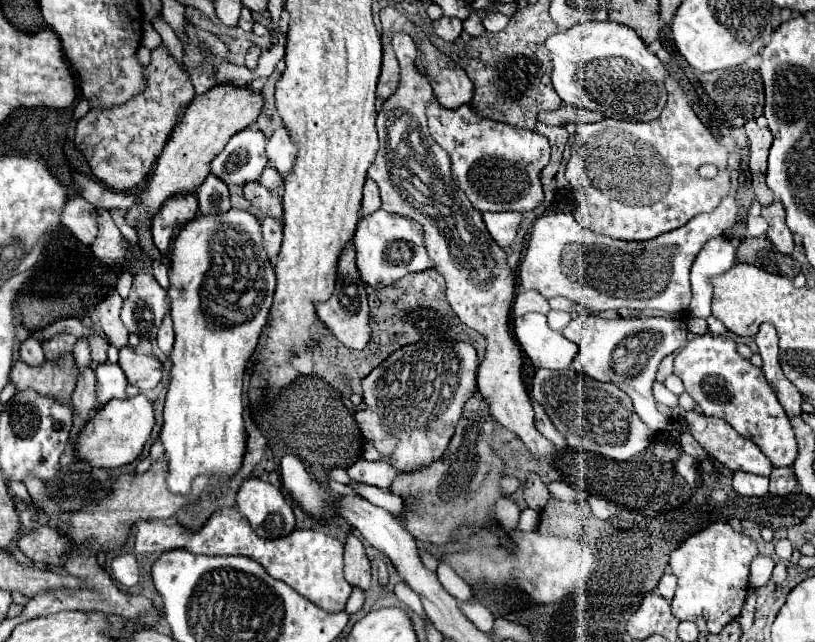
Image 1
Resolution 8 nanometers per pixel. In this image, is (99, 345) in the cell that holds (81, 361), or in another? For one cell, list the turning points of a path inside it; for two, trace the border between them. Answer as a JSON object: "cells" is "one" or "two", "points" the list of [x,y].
{"cells":"two","points":[[85,337],[86,340],[88,340],[88,346],[90,346],[90,354],[92,355],[91,367]]}

